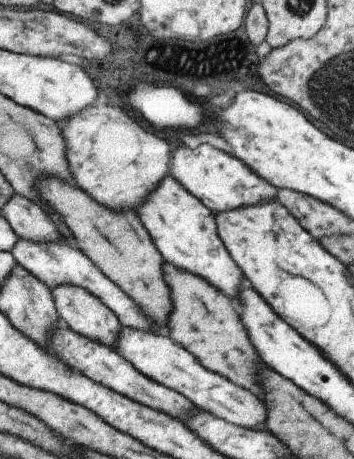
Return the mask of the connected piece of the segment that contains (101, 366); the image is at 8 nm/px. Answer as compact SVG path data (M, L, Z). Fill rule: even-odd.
M66 325L53 330L53 334L49 338L49 344L51 344L53 352L57 356L61 356L71 368L80 373L85 373L85 376L91 378L91 380L104 384L107 388L113 389L113 392L128 396L131 400L139 402L139 404L144 404L159 412L165 412L165 414L185 424L189 420L189 414L195 414L199 410L192 400L189 400L189 397L168 386L159 384L149 376L145 376L118 351L101 344L101 342L95 342L88 336L81 336L81 333L75 332Z

